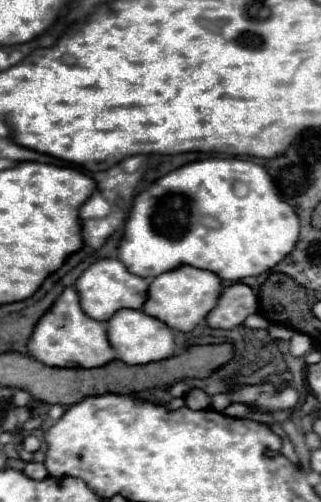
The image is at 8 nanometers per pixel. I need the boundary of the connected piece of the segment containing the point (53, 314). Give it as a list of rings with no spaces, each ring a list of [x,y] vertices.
[[[65,288],[53,306],[37,320],[27,342],[29,354],[45,366],[59,368],[97,368],[113,360],[115,352],[107,340],[107,324],[87,318],[79,308],[79,296],[73,288]]]

